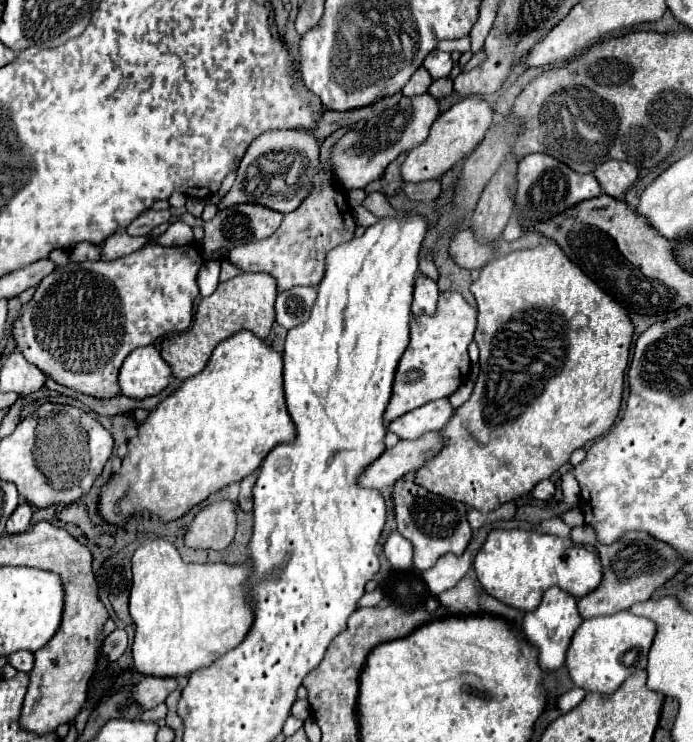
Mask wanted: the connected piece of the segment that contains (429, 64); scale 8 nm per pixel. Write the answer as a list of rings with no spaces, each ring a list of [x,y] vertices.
[[[433,50],[433,52],[429,52],[429,56],[425,58],[423,68],[431,74],[433,80],[447,78],[449,72],[451,72],[451,68],[453,68],[451,54],[447,54],[447,52],[439,52],[439,50]]]

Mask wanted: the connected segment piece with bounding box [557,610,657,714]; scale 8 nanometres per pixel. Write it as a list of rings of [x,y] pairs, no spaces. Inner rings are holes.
[[[623,610],[613,616],[583,620],[583,624],[573,634],[567,652],[565,666],[567,670],[571,670],[571,680],[575,686],[557,700],[557,708],[561,710],[561,714],[573,710],[583,700],[585,690],[599,694],[613,694],[625,682],[627,676],[631,676],[635,670],[643,670],[647,666],[647,654],[655,634],[657,634],[657,624],[653,620],[635,616],[629,610]]]

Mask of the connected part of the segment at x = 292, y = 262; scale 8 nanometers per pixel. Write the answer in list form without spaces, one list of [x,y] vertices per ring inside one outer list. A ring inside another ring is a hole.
[[[319,170],[313,178],[311,190],[301,206],[285,214],[283,224],[275,234],[263,240],[255,240],[229,250],[227,260],[243,272],[267,272],[277,280],[277,290],[289,290],[295,286],[317,286],[325,272],[325,254],[353,238],[355,218],[345,200],[345,192],[327,180],[325,170]]]

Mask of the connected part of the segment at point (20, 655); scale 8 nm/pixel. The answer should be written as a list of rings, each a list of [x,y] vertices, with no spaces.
[[[17,650],[7,656],[7,662],[21,672],[31,672],[33,668],[33,652],[31,650]]]

